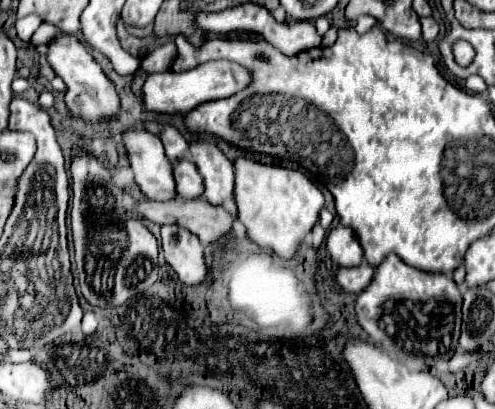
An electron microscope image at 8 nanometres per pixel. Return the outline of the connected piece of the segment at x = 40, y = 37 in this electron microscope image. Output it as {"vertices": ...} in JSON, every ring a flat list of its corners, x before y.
{"vertices":[[42,23,33,34,29,43,37,46,48,43,56,35,56,28,48,23]]}

